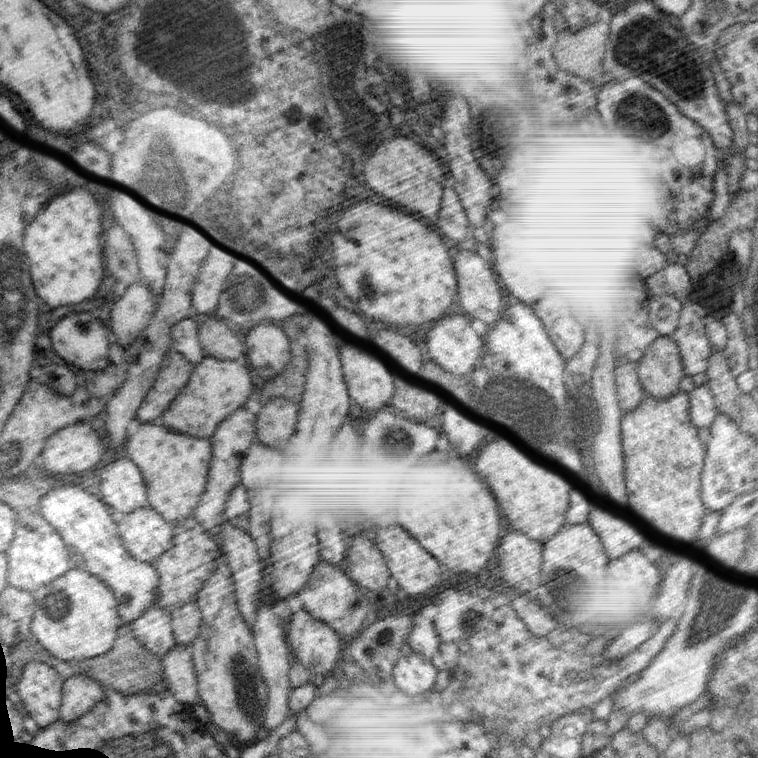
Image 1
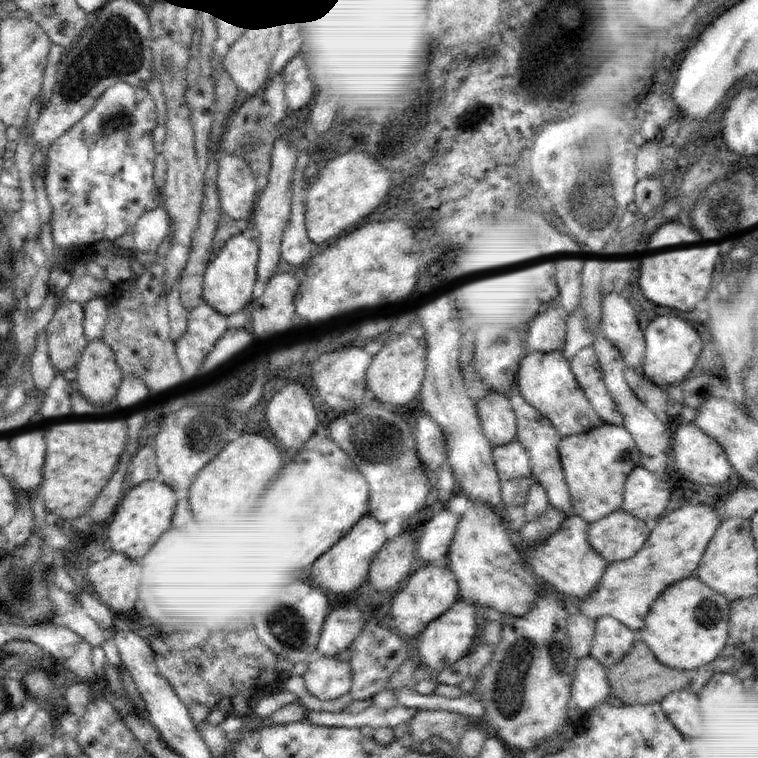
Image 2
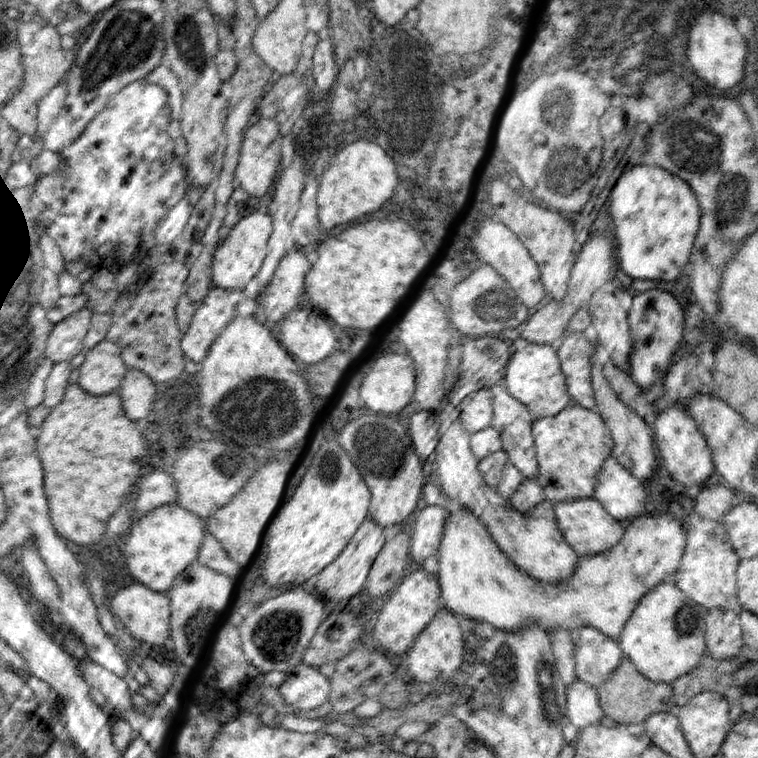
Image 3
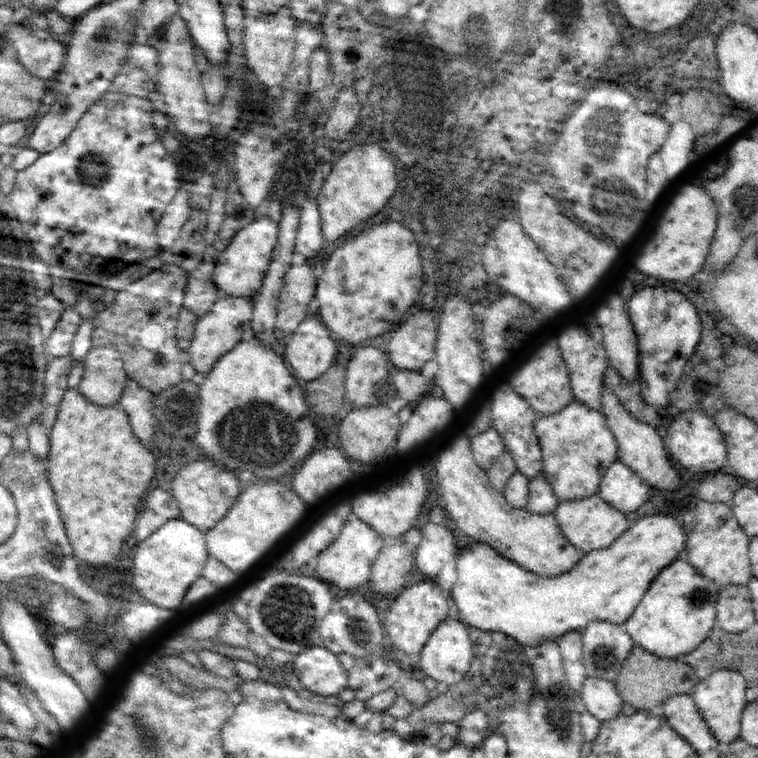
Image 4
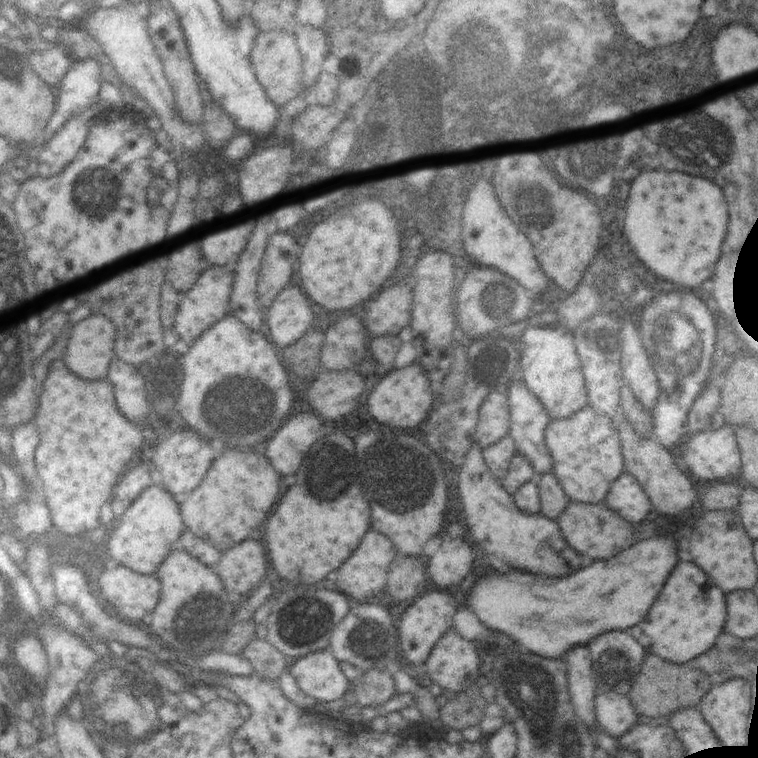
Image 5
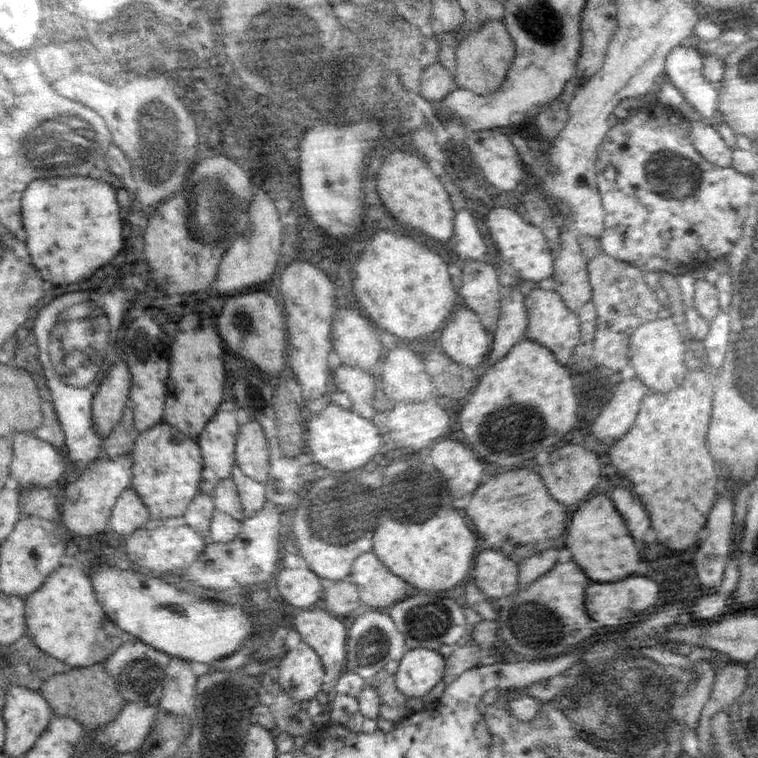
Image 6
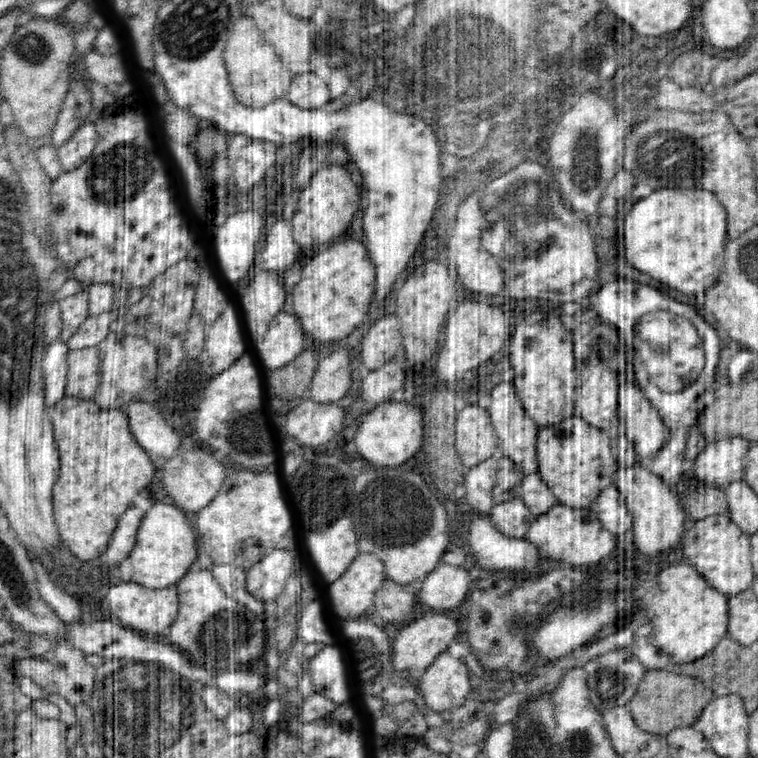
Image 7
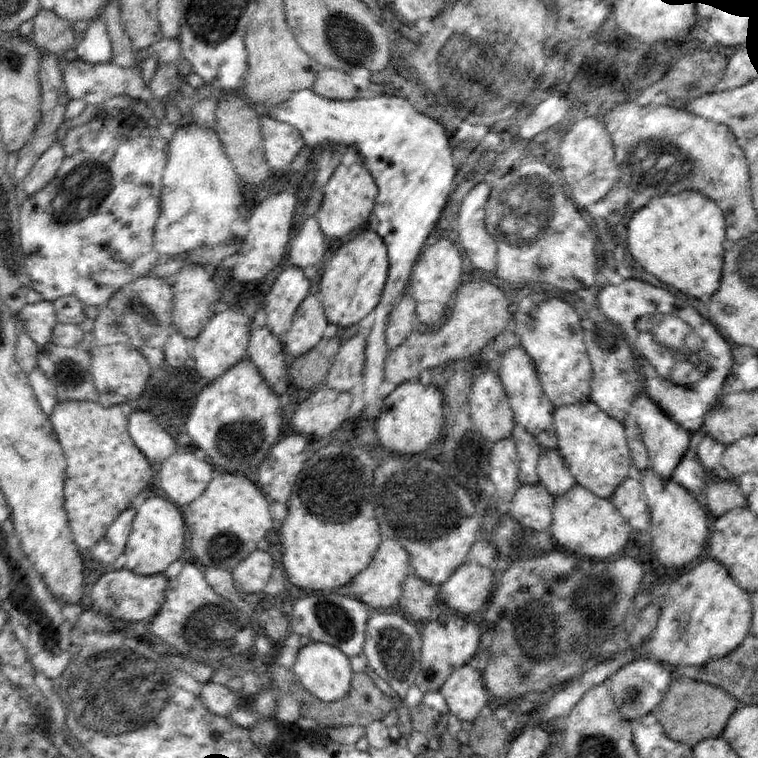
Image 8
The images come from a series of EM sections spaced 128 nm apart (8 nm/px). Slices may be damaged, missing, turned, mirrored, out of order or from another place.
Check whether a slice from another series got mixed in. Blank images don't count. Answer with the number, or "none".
none

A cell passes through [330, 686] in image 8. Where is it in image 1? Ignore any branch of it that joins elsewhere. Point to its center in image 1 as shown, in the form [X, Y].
[414, 675]

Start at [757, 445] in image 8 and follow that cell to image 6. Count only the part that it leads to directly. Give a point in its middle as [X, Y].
[32, 462]

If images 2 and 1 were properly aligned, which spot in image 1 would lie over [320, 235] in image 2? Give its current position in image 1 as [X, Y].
[428, 216]

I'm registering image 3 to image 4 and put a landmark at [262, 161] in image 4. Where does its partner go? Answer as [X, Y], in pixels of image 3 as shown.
[270, 154]

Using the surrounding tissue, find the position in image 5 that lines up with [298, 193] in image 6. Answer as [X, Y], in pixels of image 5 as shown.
[445, 175]

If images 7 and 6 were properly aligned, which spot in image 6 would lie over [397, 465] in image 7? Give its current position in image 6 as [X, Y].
[332, 476]

